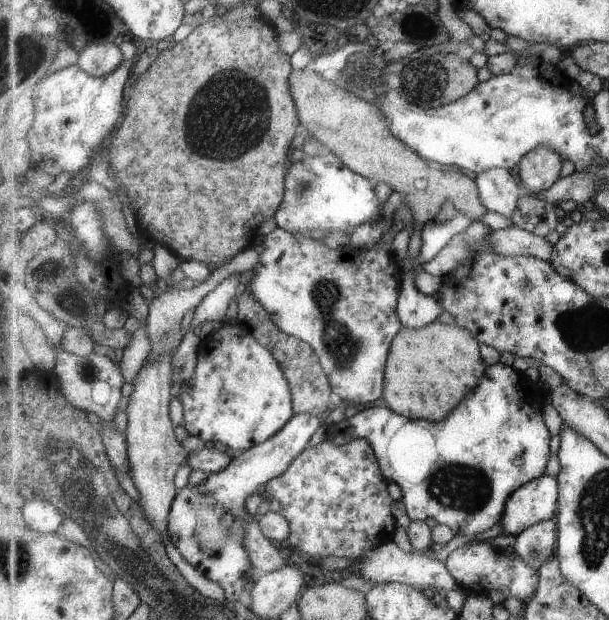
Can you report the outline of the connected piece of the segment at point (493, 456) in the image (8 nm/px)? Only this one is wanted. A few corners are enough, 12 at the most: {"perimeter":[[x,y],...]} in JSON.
{"perimeter":[[502,362],[442,422],[370,407],[366,438],[410,521],[502,522],[545,475],[542,391]]}

